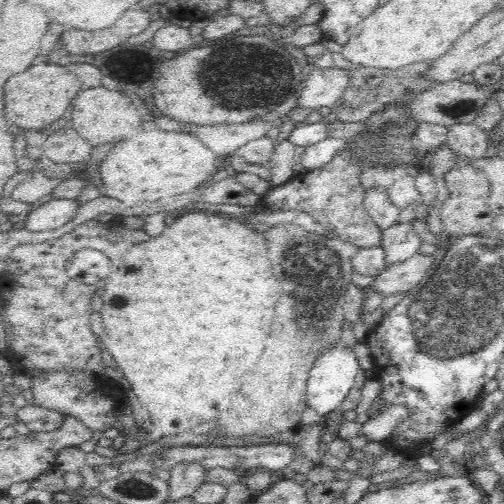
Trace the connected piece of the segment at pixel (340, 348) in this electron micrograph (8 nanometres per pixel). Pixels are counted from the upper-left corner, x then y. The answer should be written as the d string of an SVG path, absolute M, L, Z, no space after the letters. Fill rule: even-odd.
M342 342L336 343L327 351L322 351L314 361L313 367L309 372L307 380L307 406L316 410L320 417L330 414L338 414L342 401L346 395L354 388L354 380L360 372L358 358L352 349L343 345Z

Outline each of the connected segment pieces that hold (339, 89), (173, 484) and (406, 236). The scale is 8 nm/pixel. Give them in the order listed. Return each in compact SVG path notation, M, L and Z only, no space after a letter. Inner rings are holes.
M316 67L310 72L308 79L303 83L301 91L298 93L296 106L292 110L295 110L296 107L323 112L331 110L338 100L342 98L344 90L348 88L348 84L350 84L348 69L338 67L324 67L320 69Z
M182 462L182 464L170 467L169 502L176 502L181 498L192 497L195 490L204 483L206 469L198 462Z
M398 223L383 230L382 239L381 248L389 266L410 260L416 256L422 244L418 234L413 230L413 224Z

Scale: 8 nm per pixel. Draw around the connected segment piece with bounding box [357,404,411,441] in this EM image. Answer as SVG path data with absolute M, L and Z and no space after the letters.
M394 404L388 407L380 414L372 415L358 430L369 441L384 441L391 432L398 426L401 420L404 420L409 414L407 406L403 404Z

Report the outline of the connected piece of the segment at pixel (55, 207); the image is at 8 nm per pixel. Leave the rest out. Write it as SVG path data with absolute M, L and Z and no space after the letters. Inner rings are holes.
M53 199L28 214L24 227L31 232L54 231L70 223L81 207L75 199Z

